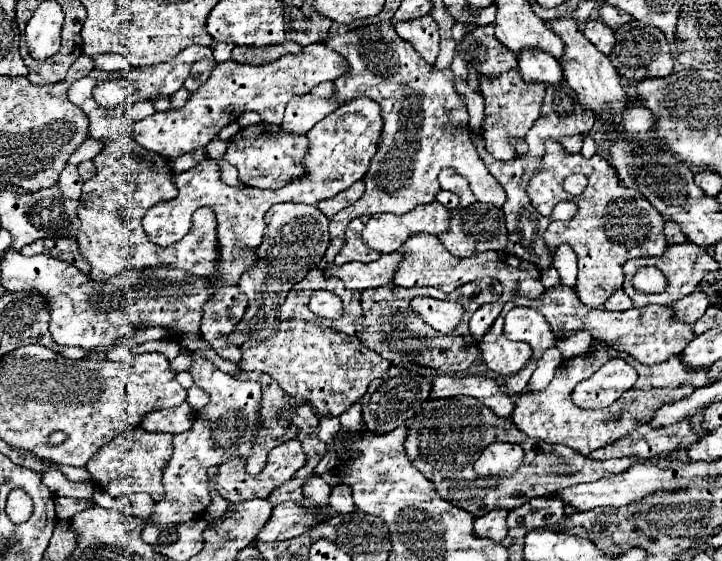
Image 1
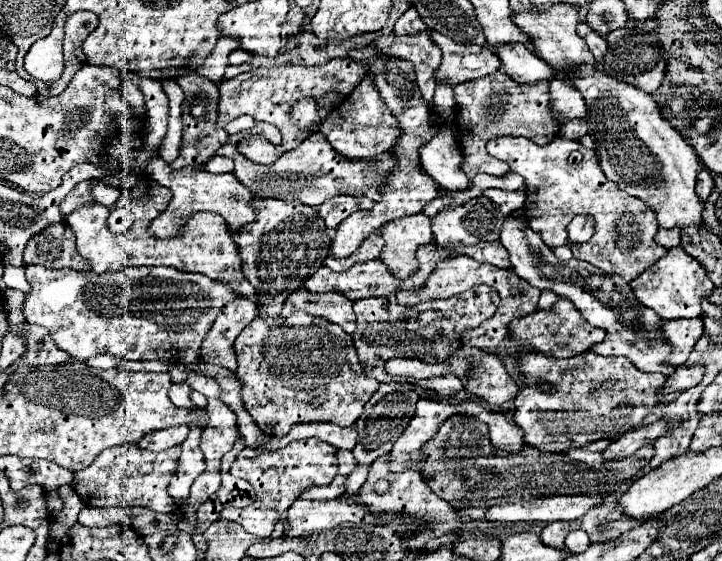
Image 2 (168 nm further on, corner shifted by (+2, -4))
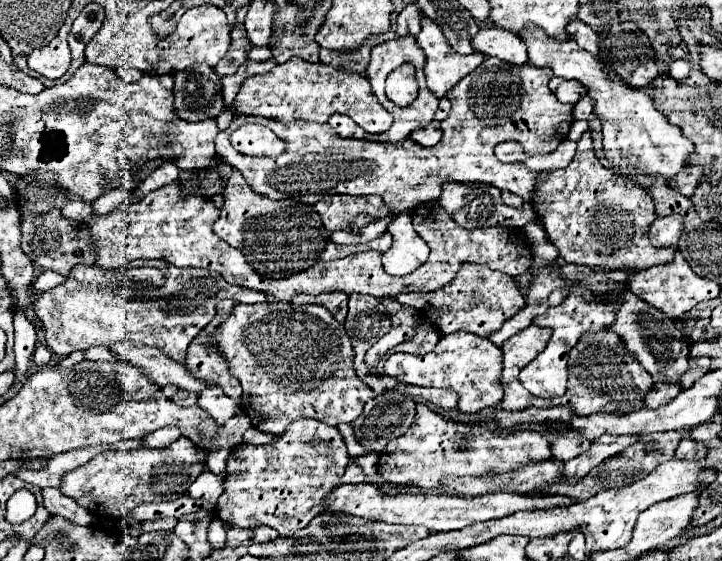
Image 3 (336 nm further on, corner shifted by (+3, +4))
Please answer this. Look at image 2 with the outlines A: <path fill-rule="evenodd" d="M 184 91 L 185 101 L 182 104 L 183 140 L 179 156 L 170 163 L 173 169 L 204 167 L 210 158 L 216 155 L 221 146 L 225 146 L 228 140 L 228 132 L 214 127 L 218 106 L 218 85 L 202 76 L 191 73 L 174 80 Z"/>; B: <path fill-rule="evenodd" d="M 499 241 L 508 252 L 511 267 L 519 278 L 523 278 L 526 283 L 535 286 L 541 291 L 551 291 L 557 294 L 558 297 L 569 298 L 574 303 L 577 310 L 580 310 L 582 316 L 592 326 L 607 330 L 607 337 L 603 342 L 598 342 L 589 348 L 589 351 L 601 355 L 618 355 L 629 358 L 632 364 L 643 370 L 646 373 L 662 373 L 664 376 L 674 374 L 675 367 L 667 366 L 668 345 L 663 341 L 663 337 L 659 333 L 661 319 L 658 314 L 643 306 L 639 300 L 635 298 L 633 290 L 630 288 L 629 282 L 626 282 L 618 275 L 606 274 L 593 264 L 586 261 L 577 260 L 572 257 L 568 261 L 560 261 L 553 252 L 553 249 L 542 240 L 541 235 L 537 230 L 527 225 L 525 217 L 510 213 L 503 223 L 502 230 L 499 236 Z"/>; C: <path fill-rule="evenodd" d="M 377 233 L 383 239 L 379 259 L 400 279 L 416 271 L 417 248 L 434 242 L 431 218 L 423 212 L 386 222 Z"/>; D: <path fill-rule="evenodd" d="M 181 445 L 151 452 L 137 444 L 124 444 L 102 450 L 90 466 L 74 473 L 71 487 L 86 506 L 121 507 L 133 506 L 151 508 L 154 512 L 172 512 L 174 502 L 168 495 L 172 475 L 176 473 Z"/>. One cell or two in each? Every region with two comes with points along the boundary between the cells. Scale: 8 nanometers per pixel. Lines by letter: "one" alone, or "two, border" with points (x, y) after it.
A: one
B: one
C: one
D: one

